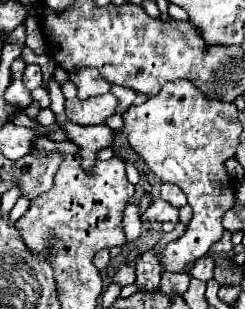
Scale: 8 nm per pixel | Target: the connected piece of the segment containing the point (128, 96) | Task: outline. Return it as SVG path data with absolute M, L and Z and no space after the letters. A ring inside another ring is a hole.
M114 85L114 87L112 87L112 93L122 101L116 113L124 113L124 109L128 109L128 107L134 103L134 99L138 97L138 93L136 93L134 89L130 89L130 87L120 87L120 85Z

